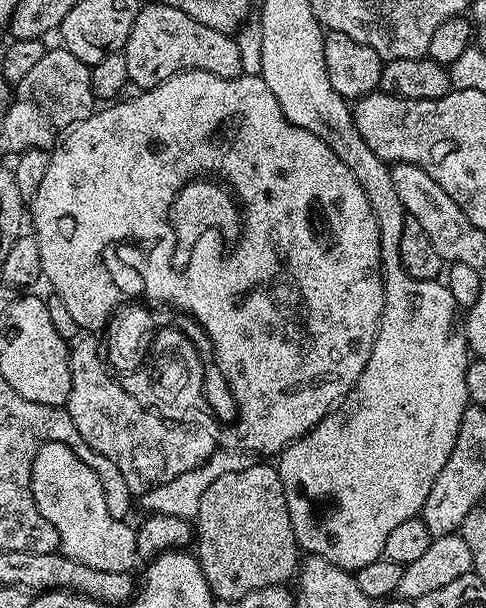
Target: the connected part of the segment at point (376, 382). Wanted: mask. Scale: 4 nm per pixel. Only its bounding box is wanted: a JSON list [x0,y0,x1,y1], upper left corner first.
[277,234,469,573]

